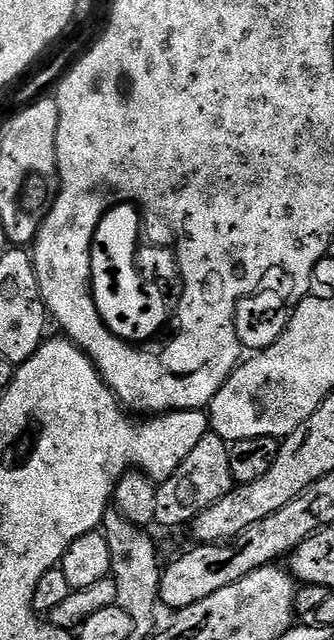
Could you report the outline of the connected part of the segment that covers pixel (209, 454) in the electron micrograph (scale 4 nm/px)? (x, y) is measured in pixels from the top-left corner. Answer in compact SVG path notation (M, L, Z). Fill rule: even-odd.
M210 432L199 439L199 443L179 463L175 475L171 479L160 482L157 485L155 495L155 522L165 529L177 529L188 526L189 522L199 515L199 511L207 511L211 503L219 503L223 495L227 495L235 487L233 476L231 475L231 455L229 454L230 442L224 441L222 437Z

